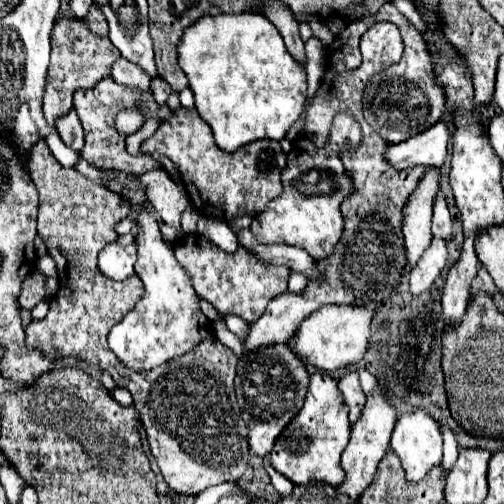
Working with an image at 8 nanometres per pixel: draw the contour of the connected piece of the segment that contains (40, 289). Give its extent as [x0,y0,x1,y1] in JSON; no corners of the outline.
[19,272,49,310]

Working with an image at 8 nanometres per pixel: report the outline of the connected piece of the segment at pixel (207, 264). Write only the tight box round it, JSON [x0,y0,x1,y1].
[173,234,291,322]

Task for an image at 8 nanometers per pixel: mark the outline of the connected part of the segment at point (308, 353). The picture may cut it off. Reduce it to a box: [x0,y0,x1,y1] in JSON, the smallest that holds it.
[289,304,373,370]

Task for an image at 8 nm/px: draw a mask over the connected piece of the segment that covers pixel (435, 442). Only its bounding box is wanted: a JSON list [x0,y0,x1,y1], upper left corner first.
[391,408,443,482]

